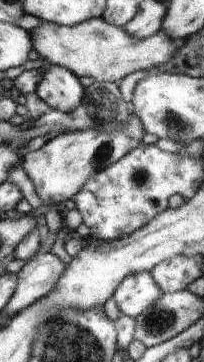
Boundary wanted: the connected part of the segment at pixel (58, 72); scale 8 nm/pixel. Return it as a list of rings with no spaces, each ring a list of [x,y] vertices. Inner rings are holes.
[[[45,62],[43,67],[39,68],[42,69],[42,76],[36,85],[37,95],[52,110],[67,113],[79,107],[85,88],[76,74],[57,64]]]

